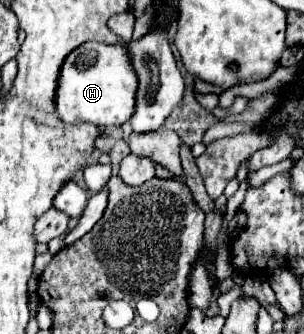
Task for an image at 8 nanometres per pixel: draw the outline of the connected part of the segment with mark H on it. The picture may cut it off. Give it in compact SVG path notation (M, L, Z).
M88 41L76 47L64 59L54 97L54 109L58 117L68 125L78 125L84 121L90 121L98 127L124 125L134 113L136 87L136 73L130 65L124 45L104 45Z

